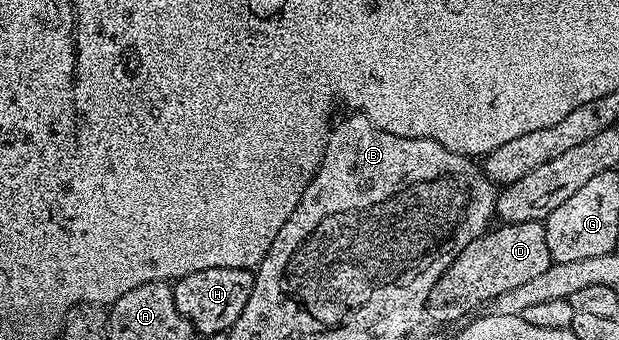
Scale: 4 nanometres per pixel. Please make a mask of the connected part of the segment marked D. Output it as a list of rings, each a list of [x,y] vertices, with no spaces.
[[[526,221],[493,226],[486,234],[470,241],[470,245],[456,255],[444,276],[436,282],[428,298],[427,318],[436,323],[463,320],[473,314],[471,311],[475,307],[482,306],[484,302],[485,306],[502,293],[538,277],[550,269],[552,263],[543,222]]]

